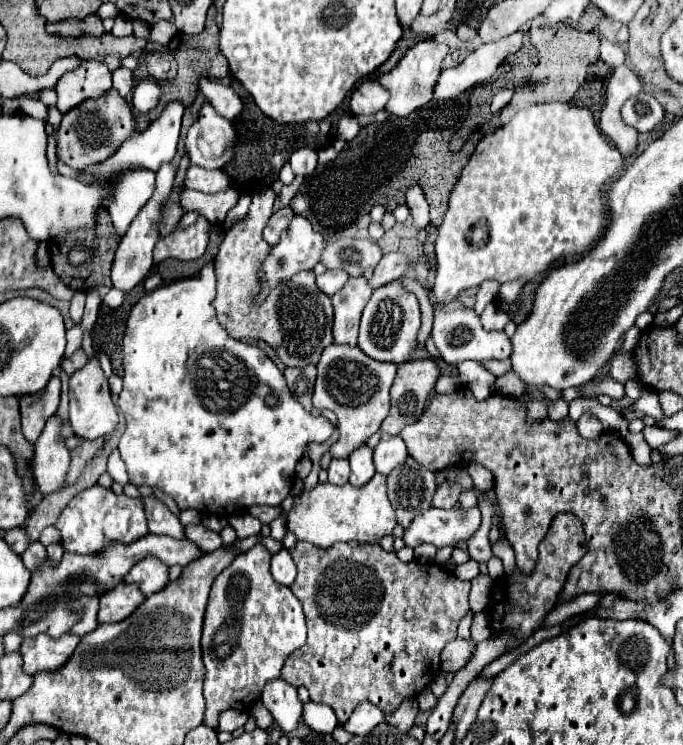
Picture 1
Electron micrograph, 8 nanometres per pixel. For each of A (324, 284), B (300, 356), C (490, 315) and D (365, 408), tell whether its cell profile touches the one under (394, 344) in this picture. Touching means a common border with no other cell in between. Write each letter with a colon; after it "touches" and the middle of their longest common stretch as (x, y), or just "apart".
A: apart
B: apart
C: apart
D: touches (374, 358)

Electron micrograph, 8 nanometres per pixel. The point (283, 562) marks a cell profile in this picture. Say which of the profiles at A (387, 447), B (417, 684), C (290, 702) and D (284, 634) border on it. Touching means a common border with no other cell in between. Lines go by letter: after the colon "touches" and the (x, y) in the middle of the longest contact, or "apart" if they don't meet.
A: apart
B: touches (295, 566)
C: apart
D: touches (273, 577)

